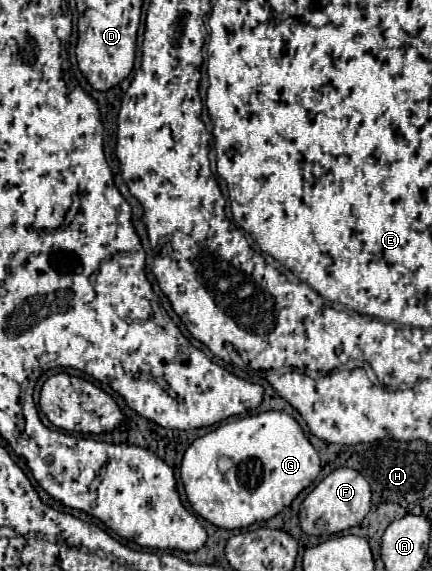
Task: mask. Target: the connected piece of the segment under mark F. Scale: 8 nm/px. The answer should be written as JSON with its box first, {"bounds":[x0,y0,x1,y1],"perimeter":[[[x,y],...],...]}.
{"bounds":[299,468,371,536],"perimeter":[[[339,468],[333,470],[327,478],[323,478],[303,500],[299,510],[301,530],[311,536],[327,536],[327,532],[339,534],[357,526],[371,508],[371,486],[369,482],[353,468]]]}

